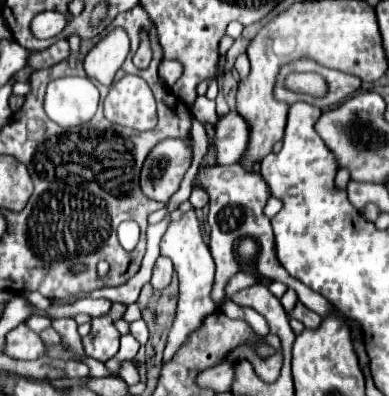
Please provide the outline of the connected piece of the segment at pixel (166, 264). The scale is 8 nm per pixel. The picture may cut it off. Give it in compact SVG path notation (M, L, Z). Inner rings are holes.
M158 257L156 265L154 265L154 271L152 271L152 287L154 289L166 289L172 281L172 275L174 275L174 265L170 259L166 257Z

